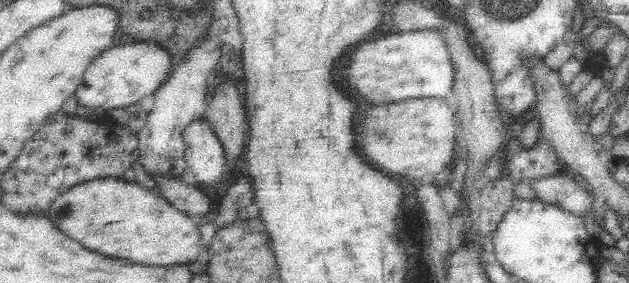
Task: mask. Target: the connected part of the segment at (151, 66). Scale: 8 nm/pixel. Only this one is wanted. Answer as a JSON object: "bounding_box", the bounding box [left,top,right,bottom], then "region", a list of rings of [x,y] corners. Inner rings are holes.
{"bounding_box":[75,38,181,112],"region":[[[155,38],[131,40],[127,44],[122,42],[92,59],[75,92],[79,96],[79,103],[85,107],[101,107],[107,112],[113,108],[124,108],[155,93],[181,60],[179,54],[173,54]]]}

